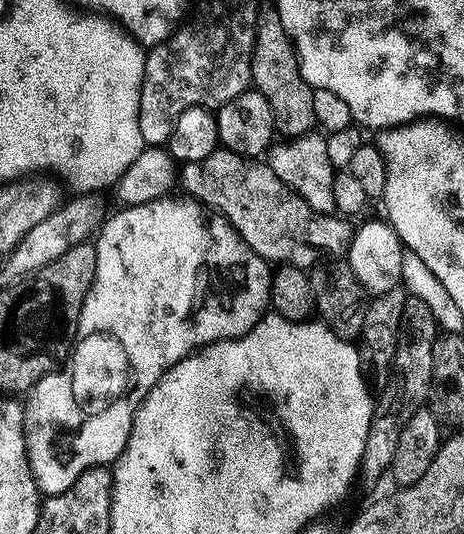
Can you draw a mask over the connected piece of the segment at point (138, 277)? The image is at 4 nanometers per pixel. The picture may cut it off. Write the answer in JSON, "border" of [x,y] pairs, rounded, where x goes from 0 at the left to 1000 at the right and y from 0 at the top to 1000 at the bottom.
{"border":[[[358,367],[334,371],[297,386],[274,386],[254,391],[254,401],[228,406],[213,436],[205,446],[209,464],[209,493],[205,494],[205,524],[200,539],[188,547],[175,590],[166,601],[162,639],[155,642],[157,672],[149,678],[149,693],[125,689],[114,700],[93,704],[58,732],[50,753],[54,770],[54,843],[71,843],[71,861],[63,867],[71,897],[80,901],[82,919],[91,927],[125,925],[151,912],[183,880],[200,873],[235,873],[250,867],[252,856],[265,846],[274,824],[282,816],[287,781],[304,760],[304,753],[334,727],[334,719],[386,674],[414,663],[418,655],[450,646],[461,637],[481,633],[519,633],[530,618],[550,614],[550,607],[571,594],[584,573],[584,552],[593,543],[593,513],[582,493],[567,479],[552,474],[543,461],[522,446],[483,404],[448,408],[442,393],[416,371],[373,371]]]}

